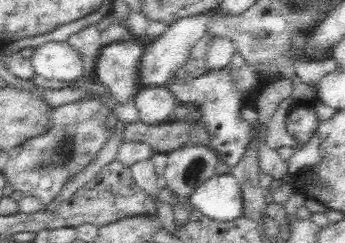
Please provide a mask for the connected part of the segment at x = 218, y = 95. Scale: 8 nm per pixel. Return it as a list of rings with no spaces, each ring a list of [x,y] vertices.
[[[229,65],[217,69],[209,68],[202,76],[196,79],[189,78],[186,82],[182,82],[176,77],[170,79],[165,87],[177,98],[178,104],[198,104],[198,109],[203,115],[200,122],[206,126],[208,133],[211,134],[213,146],[217,150],[216,155],[232,168],[237,162],[240,162],[242,154],[246,152],[246,144],[252,140],[252,125],[244,122],[239,114],[240,108],[244,106],[245,94],[238,87],[230,70]]]

